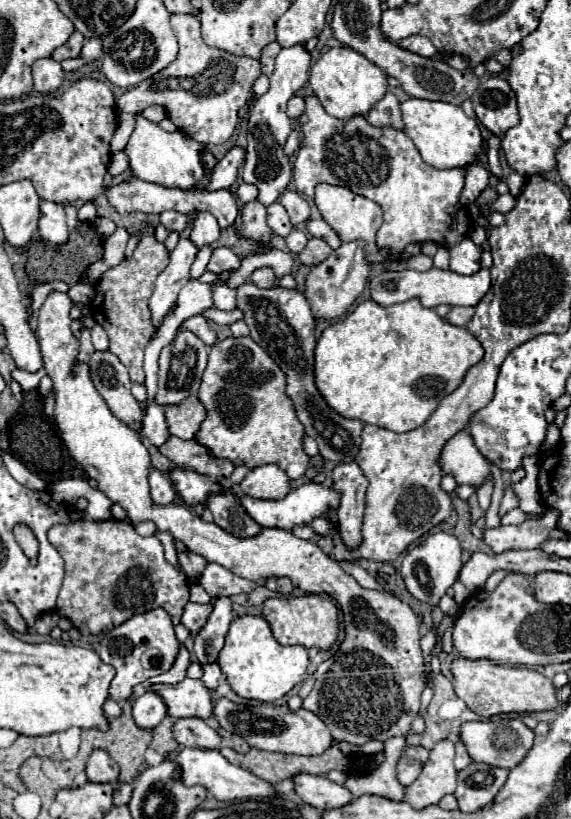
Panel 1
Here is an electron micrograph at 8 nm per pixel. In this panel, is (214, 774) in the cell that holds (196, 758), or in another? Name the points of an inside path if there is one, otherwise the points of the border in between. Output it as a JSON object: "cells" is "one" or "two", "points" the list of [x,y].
{"cells":"one","points":[[203,764]]}

